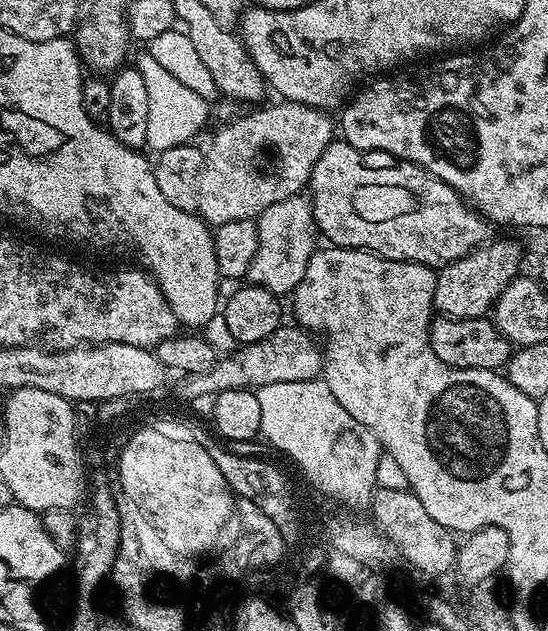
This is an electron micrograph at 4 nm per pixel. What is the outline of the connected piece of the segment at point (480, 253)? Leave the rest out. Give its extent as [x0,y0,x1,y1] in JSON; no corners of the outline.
[435,241,521,318]

